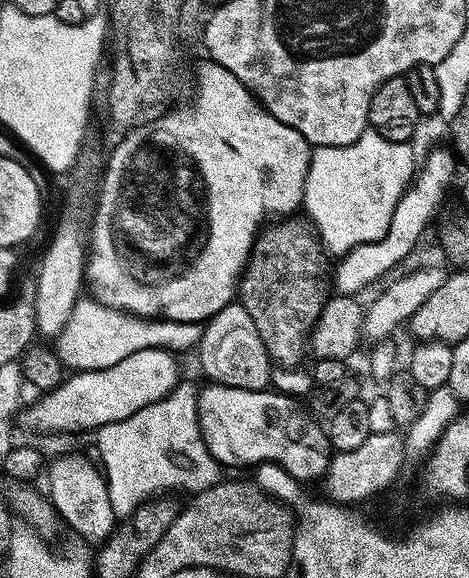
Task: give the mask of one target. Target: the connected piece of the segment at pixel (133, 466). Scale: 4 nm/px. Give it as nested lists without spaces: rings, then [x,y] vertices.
[[[181,383],[160,401],[142,407],[142,411],[134,411],[130,419],[104,425],[98,430],[101,461],[99,464],[102,466],[104,479],[108,482],[110,507],[114,507],[117,518],[129,517],[142,502],[151,501],[172,491],[168,489],[185,489],[188,495],[195,495],[220,484],[222,466],[214,459],[214,455],[210,455],[204,437],[200,434],[197,396],[197,386]]]

